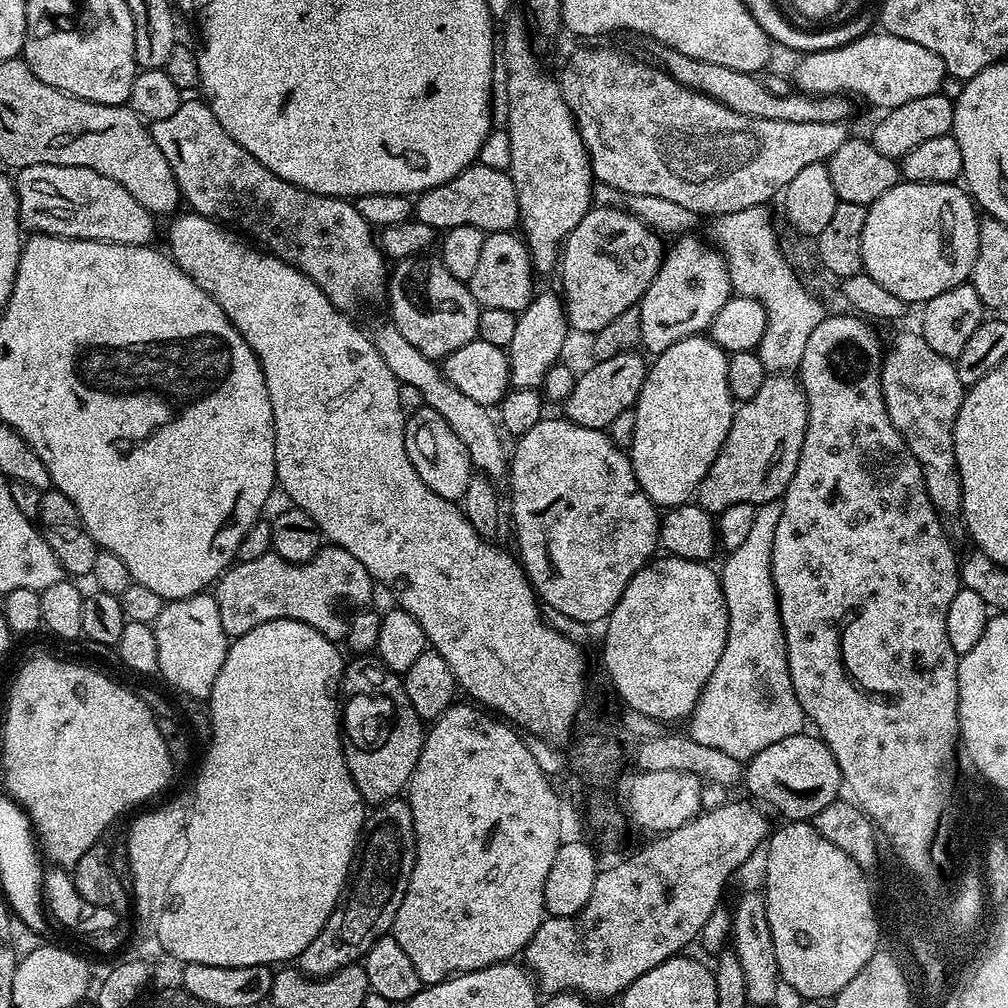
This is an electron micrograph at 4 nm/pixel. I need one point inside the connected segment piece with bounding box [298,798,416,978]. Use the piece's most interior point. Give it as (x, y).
(382, 862)

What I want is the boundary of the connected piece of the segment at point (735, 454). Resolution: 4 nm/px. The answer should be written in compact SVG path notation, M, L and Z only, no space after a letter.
M792 374L765 375L758 394L733 411L730 434L726 434L726 442L722 442L722 450L718 450L706 478L702 478L695 503L719 514L730 506L759 506L780 500L794 478L794 470L798 470L807 425L808 399L799 379Z

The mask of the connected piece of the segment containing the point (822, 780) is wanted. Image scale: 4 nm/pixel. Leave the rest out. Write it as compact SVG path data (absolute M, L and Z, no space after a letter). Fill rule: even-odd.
M808 735L791 736L766 746L766 750L747 761L742 777L743 787L748 787L753 801L769 809L777 808L788 822L811 821L842 792L840 767L834 754L823 740Z

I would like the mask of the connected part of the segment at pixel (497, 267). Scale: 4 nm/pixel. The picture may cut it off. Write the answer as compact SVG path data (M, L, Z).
M515 231L489 232L482 242L482 259L474 270L474 278L466 283L481 309L493 308L519 314L532 301L532 276L534 277L532 255L528 253L527 243Z

